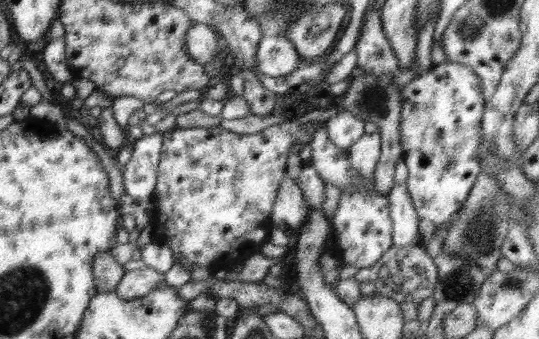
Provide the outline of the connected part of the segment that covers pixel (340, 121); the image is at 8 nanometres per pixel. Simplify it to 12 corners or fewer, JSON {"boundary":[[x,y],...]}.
{"boundary":[[339,110],[326,124],[329,140],[345,151],[364,134],[364,121]]}

